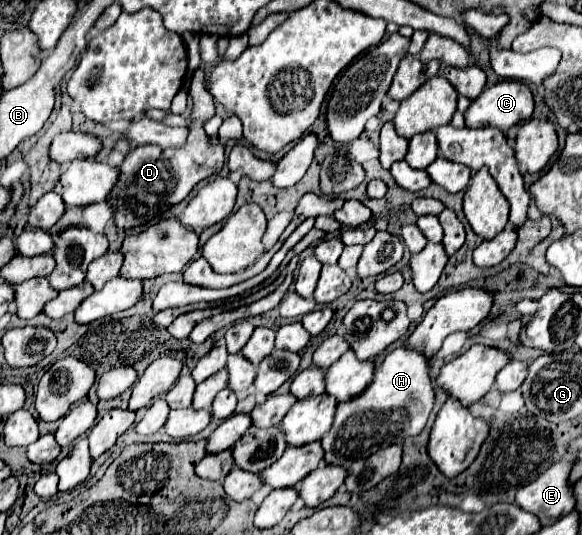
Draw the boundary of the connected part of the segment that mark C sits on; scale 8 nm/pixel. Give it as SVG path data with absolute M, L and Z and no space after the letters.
M499 81L485 89L465 111L467 127L497 127L507 131L519 121L527 121L535 109L535 99L523 81Z

